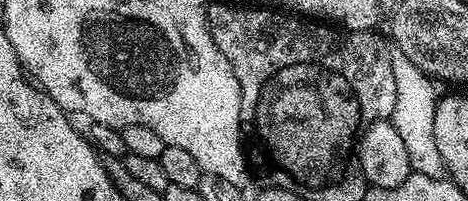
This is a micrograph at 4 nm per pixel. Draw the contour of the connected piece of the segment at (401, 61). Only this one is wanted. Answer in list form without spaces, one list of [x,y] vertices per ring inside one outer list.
[[[398,49],[392,50],[391,64],[393,65],[393,81],[397,81],[397,105],[393,105],[390,121],[397,129],[409,153],[411,170],[417,175],[442,179],[445,168],[441,161],[441,149],[437,149],[437,137],[433,137],[433,119],[437,102],[436,84]]]

